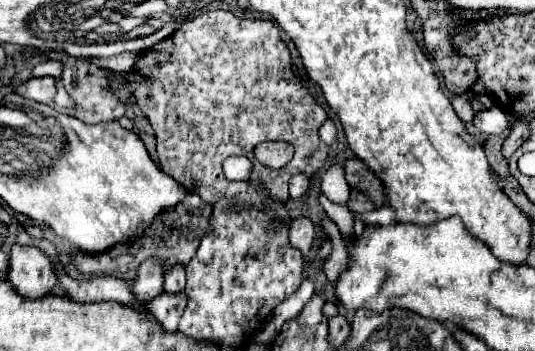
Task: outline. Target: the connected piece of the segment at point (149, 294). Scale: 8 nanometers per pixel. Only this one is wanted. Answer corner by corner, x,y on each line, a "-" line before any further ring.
158,256
146,258
140,268
138,276
134,280
134,292
140,302
150,302
162,292
162,278
164,278
164,266

